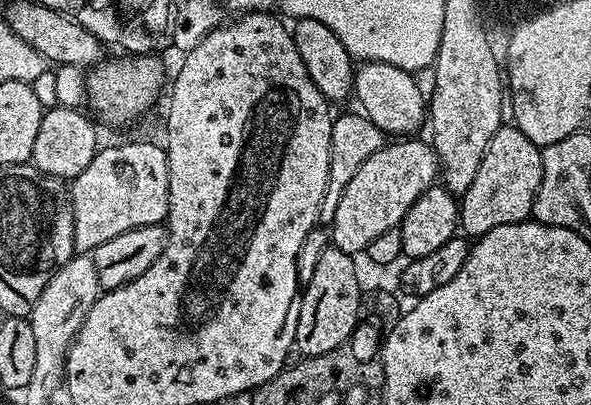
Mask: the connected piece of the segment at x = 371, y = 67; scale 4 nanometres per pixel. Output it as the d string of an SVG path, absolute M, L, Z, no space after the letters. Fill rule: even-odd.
M368 61L357 66L354 74L354 93L362 106L361 112L380 127L383 134L414 135L418 128L423 128L428 117L428 101L424 89L417 85L415 74L388 63Z

